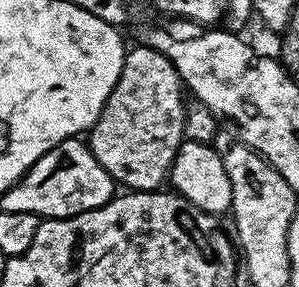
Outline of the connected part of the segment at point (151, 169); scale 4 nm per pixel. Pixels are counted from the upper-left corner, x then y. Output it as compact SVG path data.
M134 47L126 49L117 86L113 86L113 94L109 94L97 122L91 127L89 147L93 158L105 166L116 185L132 192L153 192L164 187L177 158L177 150L185 139L185 89L173 62L169 62L165 54L152 48Z

